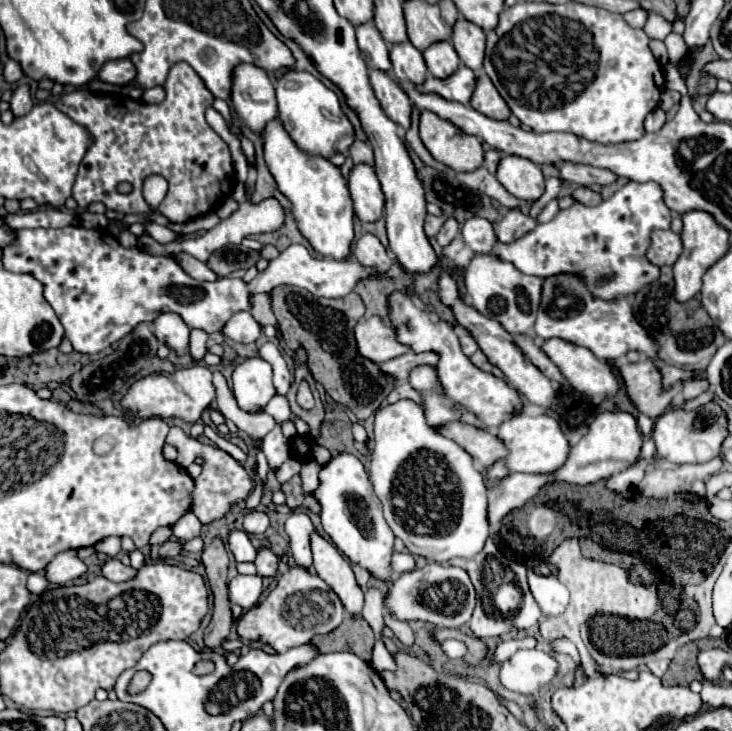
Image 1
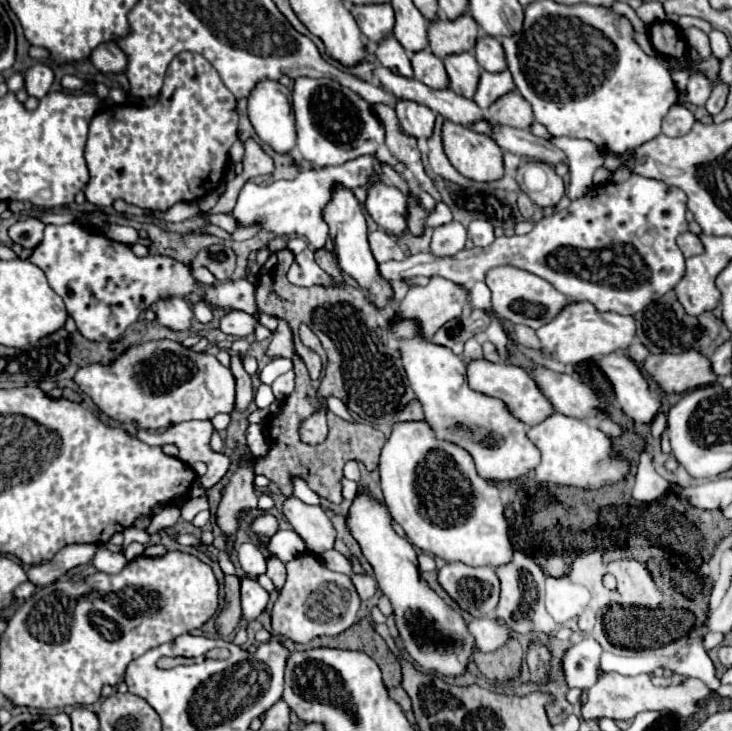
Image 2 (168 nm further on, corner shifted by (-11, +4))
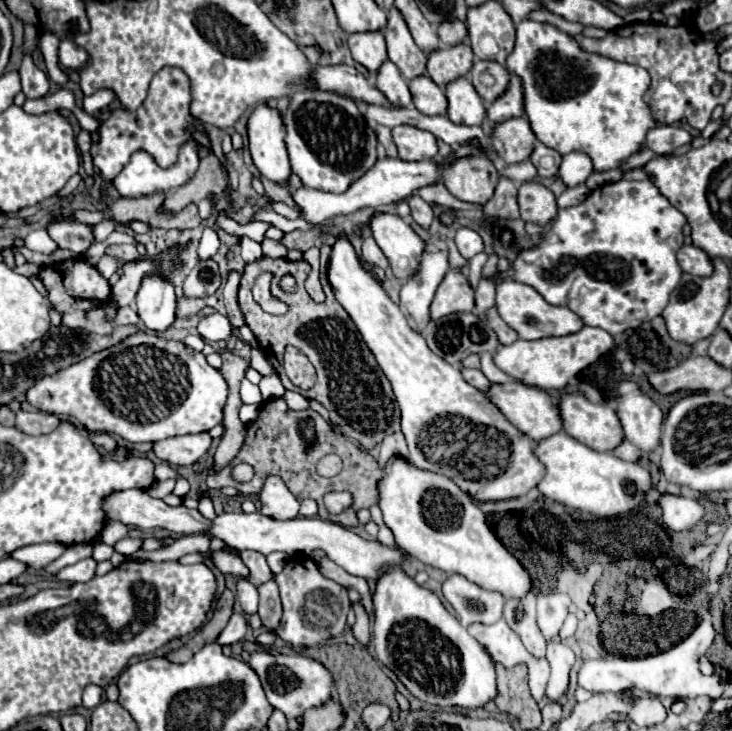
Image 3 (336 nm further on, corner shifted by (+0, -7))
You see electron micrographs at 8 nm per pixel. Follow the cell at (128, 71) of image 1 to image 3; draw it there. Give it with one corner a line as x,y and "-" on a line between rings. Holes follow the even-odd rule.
62,39
60,41
58,61
66,69
82,69
82,67
88,65
88,59
90,59
88,51
84,51
84,47
72,43
72,39

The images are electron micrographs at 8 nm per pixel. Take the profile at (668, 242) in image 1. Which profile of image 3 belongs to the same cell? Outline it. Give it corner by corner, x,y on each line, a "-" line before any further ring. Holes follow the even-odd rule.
682,245
676,255
678,255
678,263
684,273
700,275
700,277
706,277
712,273
710,257
702,249
698,249
694,245

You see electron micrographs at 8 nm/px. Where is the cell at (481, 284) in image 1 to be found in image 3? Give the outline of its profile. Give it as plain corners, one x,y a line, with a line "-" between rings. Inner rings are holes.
502,281
496,285
496,311
504,319
506,325
510,325
520,339
542,339
550,335
568,335
576,333
582,327
582,321
578,315
574,315
566,307
554,307
544,301
544,297
532,289
530,285
518,283
518,281

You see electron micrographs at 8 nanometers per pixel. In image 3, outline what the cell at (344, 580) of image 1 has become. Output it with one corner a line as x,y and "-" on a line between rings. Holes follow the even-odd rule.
268,477
262,493
260,493
262,513
272,519
296,519
300,513
298,499
288,491
280,477

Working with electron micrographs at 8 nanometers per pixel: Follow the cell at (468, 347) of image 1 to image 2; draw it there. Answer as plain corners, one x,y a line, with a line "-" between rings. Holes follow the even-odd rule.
471,338
471,340
465,344
463,360
465,360
465,362
473,362
473,360
479,360
479,358
483,358
481,342
479,342
479,338

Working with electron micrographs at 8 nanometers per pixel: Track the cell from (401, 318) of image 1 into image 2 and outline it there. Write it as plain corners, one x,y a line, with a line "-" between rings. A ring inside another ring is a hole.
475,360
467,366
467,380
469,380
471,388
475,388
477,392
483,392
487,396
495,396
495,398
503,400
507,404
507,408
511,408
511,412
515,412
515,418
523,420
523,424
527,424
529,428
537,426
539,422
543,422
545,418
549,418
555,412
553,404
539,390
533,376
519,366
513,366
513,364
497,366
487,360

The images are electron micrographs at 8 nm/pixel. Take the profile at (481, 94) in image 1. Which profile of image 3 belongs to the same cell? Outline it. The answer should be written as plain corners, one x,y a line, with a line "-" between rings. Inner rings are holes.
526,117
506,119
506,121
492,125
488,137
492,141
492,147
496,149
500,159
504,159
506,165
528,159
534,143
536,143
536,137
534,137

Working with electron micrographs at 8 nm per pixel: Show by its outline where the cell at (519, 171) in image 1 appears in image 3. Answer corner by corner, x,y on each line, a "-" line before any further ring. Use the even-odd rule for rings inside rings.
526,181
518,187
518,205
522,219
538,225
548,225
558,213
554,193
536,181

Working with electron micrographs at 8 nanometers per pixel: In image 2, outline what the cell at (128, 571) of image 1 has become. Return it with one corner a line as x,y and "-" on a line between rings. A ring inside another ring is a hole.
97,544
97,552
95,552
95,556
93,556
93,566
95,566
99,572
115,574
115,572
121,572
125,564
127,564
127,560
125,560
123,554
115,554
115,552
107,550
105,544

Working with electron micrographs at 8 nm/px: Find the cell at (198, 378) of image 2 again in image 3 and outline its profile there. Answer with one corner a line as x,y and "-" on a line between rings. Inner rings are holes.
144,331
68,369
44,375
26,393
26,399
44,413
72,415
90,431
114,433
130,443
154,443
176,435
210,431
222,423
226,397
228,385
224,377
206,363
202,353

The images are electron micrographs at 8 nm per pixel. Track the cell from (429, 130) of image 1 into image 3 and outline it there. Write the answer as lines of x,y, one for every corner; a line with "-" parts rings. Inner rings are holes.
466,155
444,167
442,181
454,197
484,205
494,195
498,171
486,155

